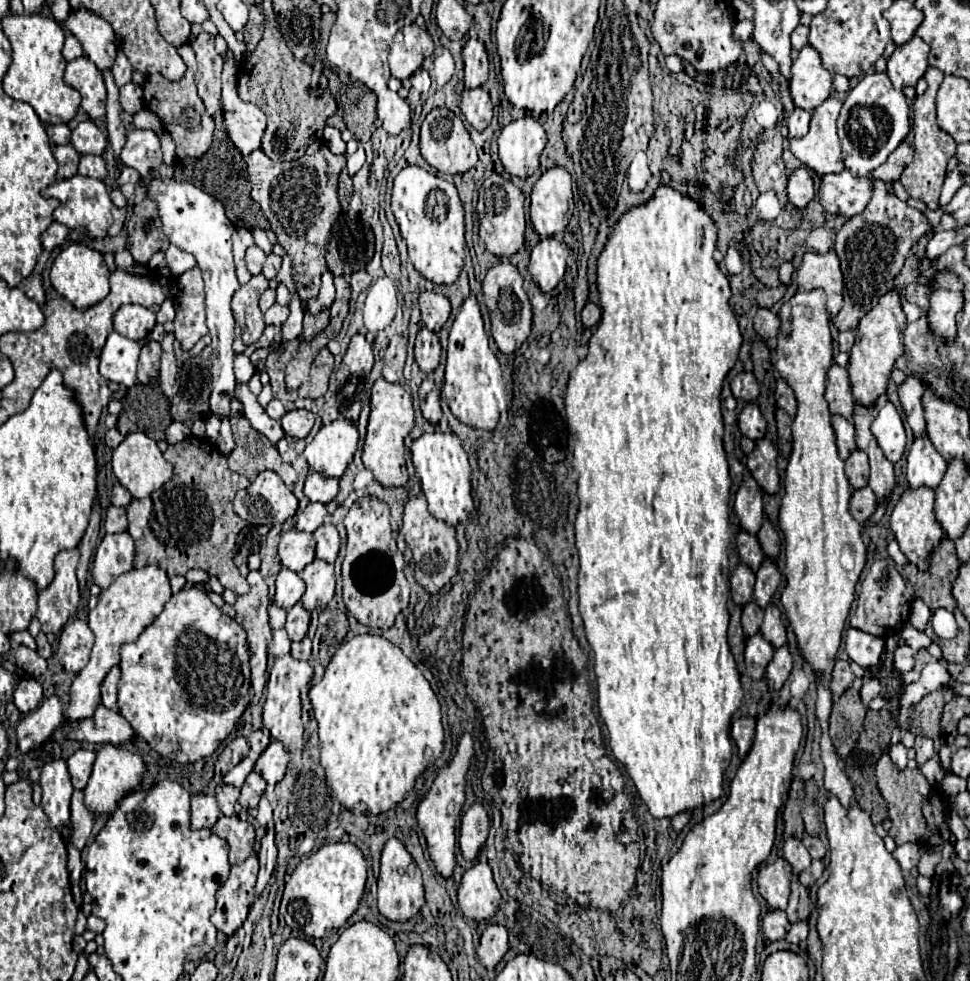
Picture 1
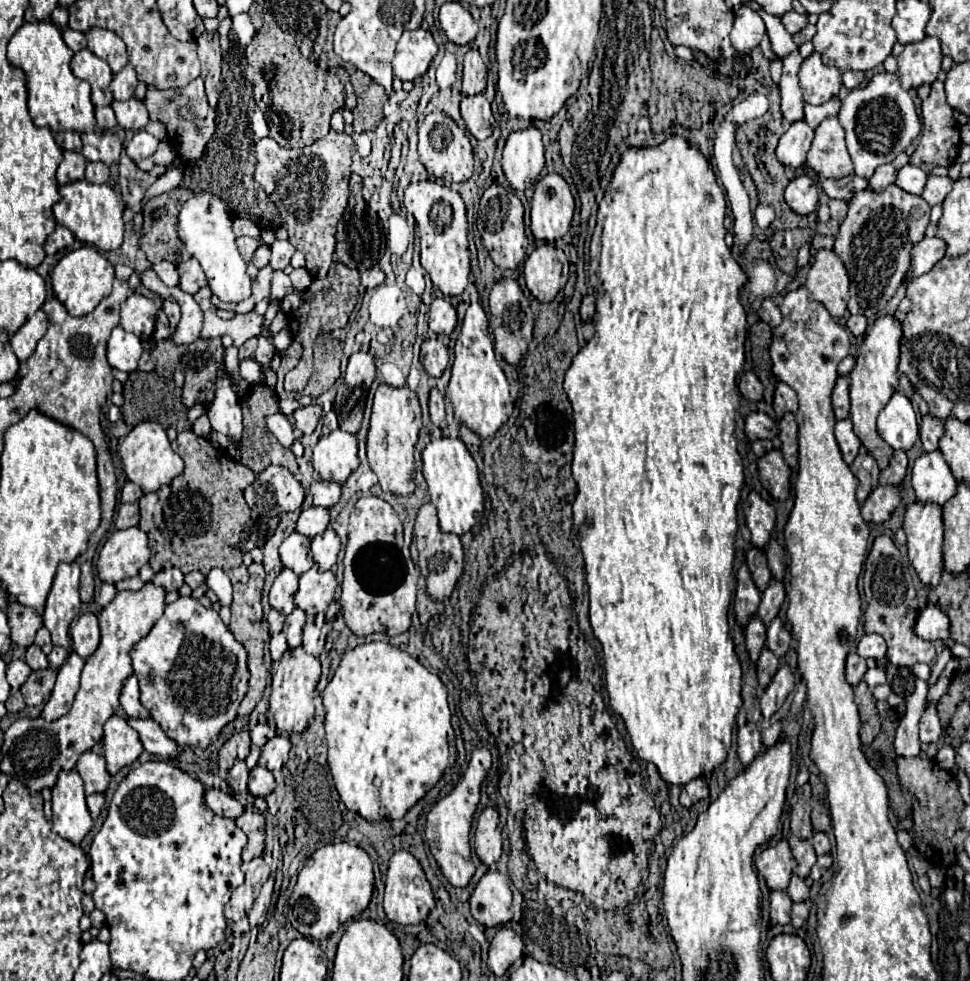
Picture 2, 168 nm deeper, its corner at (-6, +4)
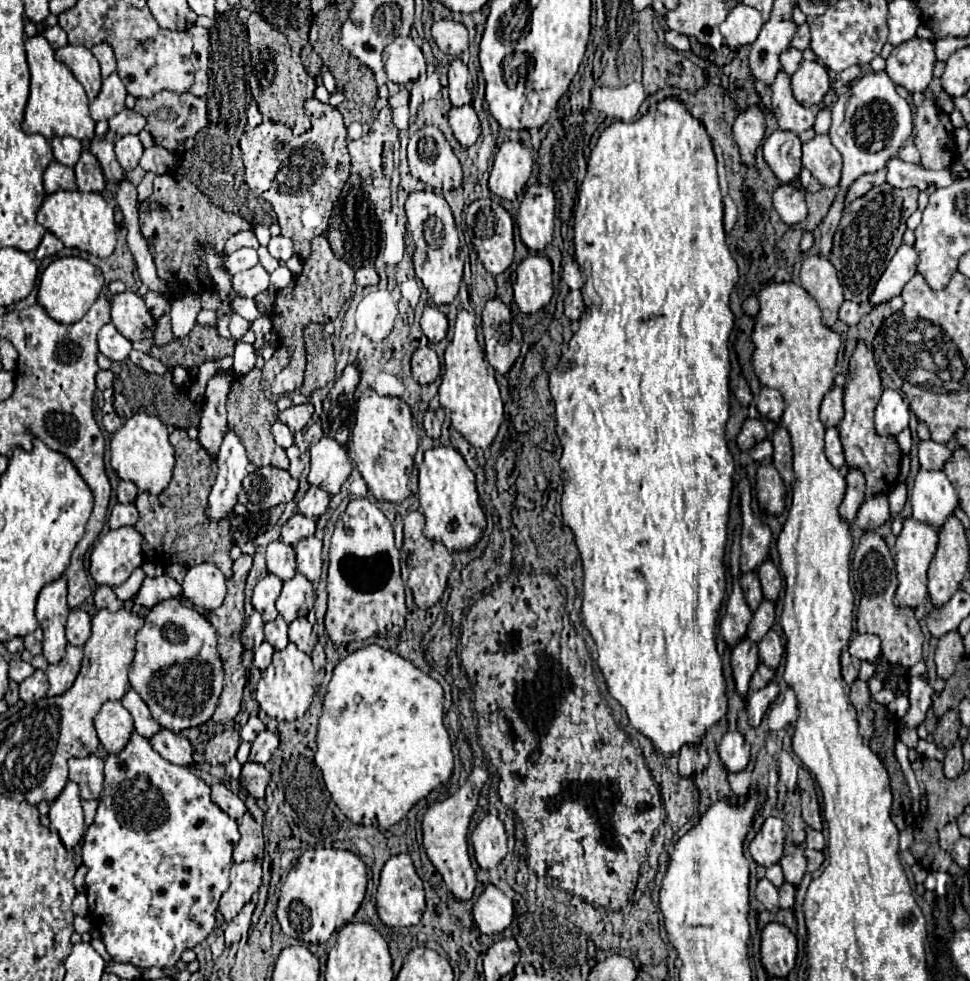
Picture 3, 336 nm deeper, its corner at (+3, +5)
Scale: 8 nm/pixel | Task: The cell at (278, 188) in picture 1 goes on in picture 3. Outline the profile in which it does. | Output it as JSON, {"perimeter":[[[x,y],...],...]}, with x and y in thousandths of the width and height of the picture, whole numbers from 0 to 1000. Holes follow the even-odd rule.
{"perimeter":[[[326,100],[315,102],[315,112],[322,130],[311,139],[303,139],[299,130],[272,121],[268,128],[256,133],[247,143],[256,192],[280,208],[291,241],[303,247],[303,257],[311,265],[320,261],[322,243],[336,239],[342,210],[348,204],[361,173],[353,116]]]}

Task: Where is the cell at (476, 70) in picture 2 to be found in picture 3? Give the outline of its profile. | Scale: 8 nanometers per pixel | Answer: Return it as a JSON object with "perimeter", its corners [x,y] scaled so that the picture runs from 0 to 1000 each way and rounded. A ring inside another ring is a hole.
{"perimeter":[[[468,59],[464,65],[462,92],[466,108],[478,108],[487,104],[487,77],[482,73],[482,67],[474,59]]]}

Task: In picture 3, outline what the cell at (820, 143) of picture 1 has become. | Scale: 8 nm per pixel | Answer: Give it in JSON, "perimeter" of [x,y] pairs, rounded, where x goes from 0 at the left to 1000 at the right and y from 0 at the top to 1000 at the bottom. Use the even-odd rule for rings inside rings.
{"perimeter":[[[841,137],[837,143],[827,147],[827,167],[852,192],[862,190],[866,183],[868,159],[858,149],[854,137]]]}

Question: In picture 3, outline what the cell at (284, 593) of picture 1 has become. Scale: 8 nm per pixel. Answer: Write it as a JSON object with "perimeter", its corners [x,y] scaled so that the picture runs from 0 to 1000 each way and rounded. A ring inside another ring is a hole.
{"perimeter":[[[276,585],[272,591],[268,591],[262,599],[262,608],[260,608],[260,616],[262,620],[270,626],[272,634],[278,634],[287,628],[287,622],[282,618],[285,610],[289,608],[291,601],[291,591],[282,585]]]}

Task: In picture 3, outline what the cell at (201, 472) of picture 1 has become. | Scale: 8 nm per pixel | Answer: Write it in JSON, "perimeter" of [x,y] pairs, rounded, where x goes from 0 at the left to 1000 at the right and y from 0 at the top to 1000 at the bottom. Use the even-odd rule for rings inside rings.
{"perimeter":[[[179,438],[175,442],[175,453],[181,461],[181,475],[179,475],[179,485],[175,495],[165,502],[163,506],[156,506],[152,502],[145,502],[140,508],[140,518],[144,522],[144,528],[140,532],[140,540],[148,546],[148,565],[151,571],[159,573],[159,575],[188,575],[190,579],[198,579],[202,575],[208,573],[216,573],[223,575],[229,585],[233,589],[239,587],[239,571],[237,571],[237,530],[239,524],[231,526],[229,530],[221,532],[212,526],[212,518],[214,518],[214,504],[216,497],[221,495],[223,489],[223,469],[202,451],[196,449],[192,444],[192,438]],[[188,518],[196,518],[200,520],[196,526],[188,524]],[[188,524],[188,526],[186,526]],[[212,538],[221,538],[225,540],[225,550],[214,550],[214,552],[206,552],[206,544]],[[204,548],[204,552],[202,552]]]}

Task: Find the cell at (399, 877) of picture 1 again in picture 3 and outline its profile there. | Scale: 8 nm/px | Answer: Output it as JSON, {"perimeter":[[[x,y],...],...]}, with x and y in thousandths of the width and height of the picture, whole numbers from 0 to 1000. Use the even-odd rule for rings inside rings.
{"perimeter":[[[408,871],[404,873],[394,889],[392,889],[392,903],[388,911],[388,924],[390,924],[390,934],[396,942],[416,946],[416,944],[427,944],[435,938],[435,930],[439,926],[437,922],[437,905],[435,897],[431,895],[423,871]]]}

